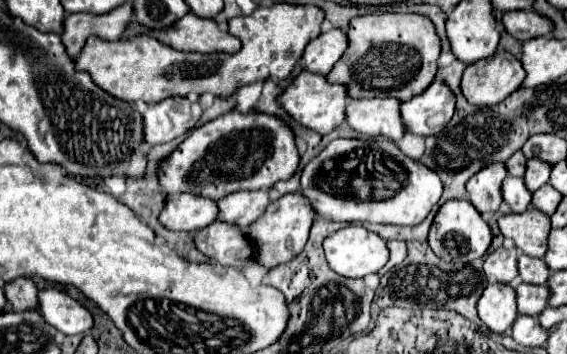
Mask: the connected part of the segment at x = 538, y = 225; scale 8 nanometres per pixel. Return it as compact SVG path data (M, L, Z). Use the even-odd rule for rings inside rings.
M530 207L524 213L508 213L498 219L504 237L514 239L516 247L532 257L544 257L548 249L550 217Z

